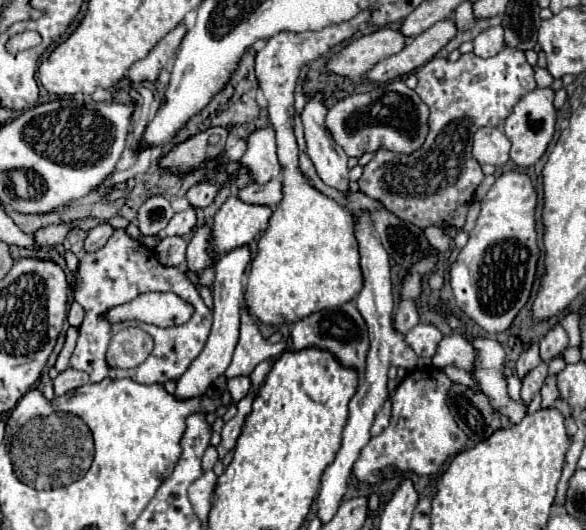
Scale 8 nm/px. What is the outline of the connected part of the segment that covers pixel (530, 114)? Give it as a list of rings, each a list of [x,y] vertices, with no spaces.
[[[536,88],[534,92],[528,92],[526,96],[522,96],[522,100],[514,106],[512,114],[506,118],[504,134],[512,142],[510,160],[516,166],[528,168],[528,166],[536,164],[536,160],[540,160],[540,156],[546,152],[546,148],[554,136],[554,128],[556,128],[556,110],[554,110],[552,102],[554,102],[552,88]]]

